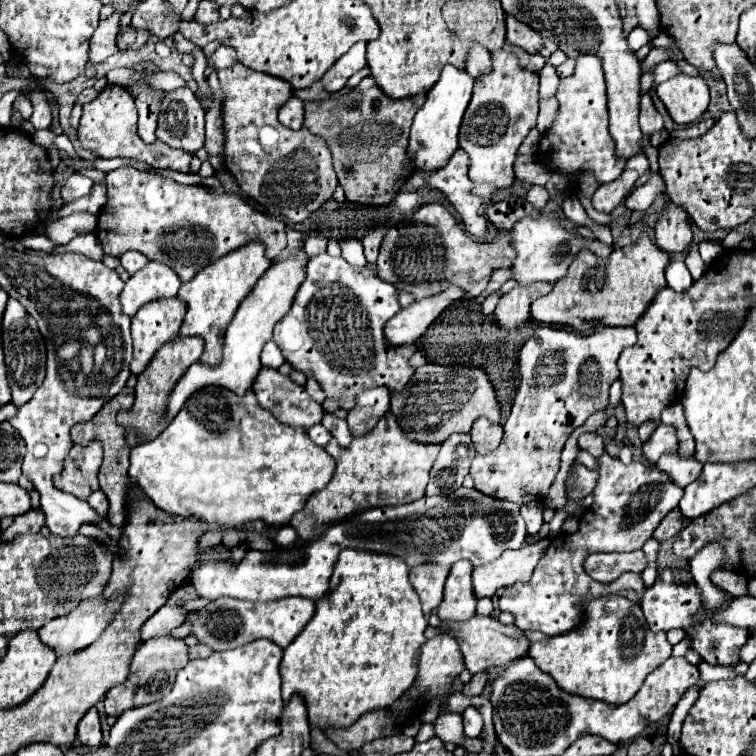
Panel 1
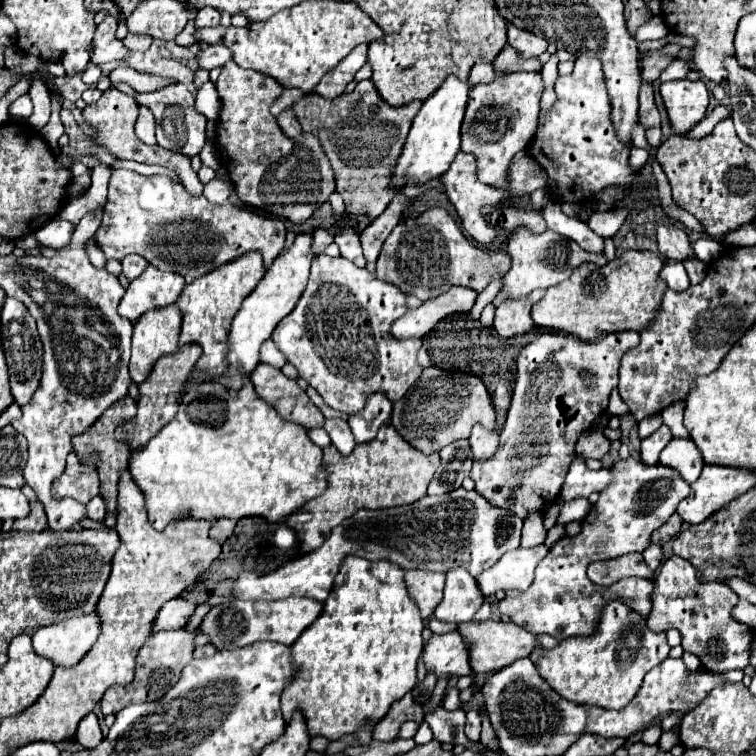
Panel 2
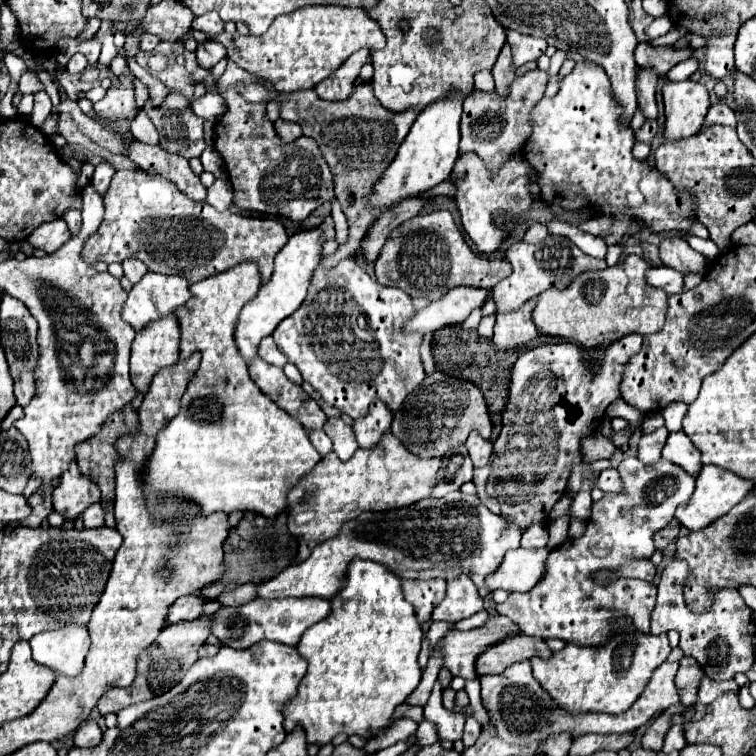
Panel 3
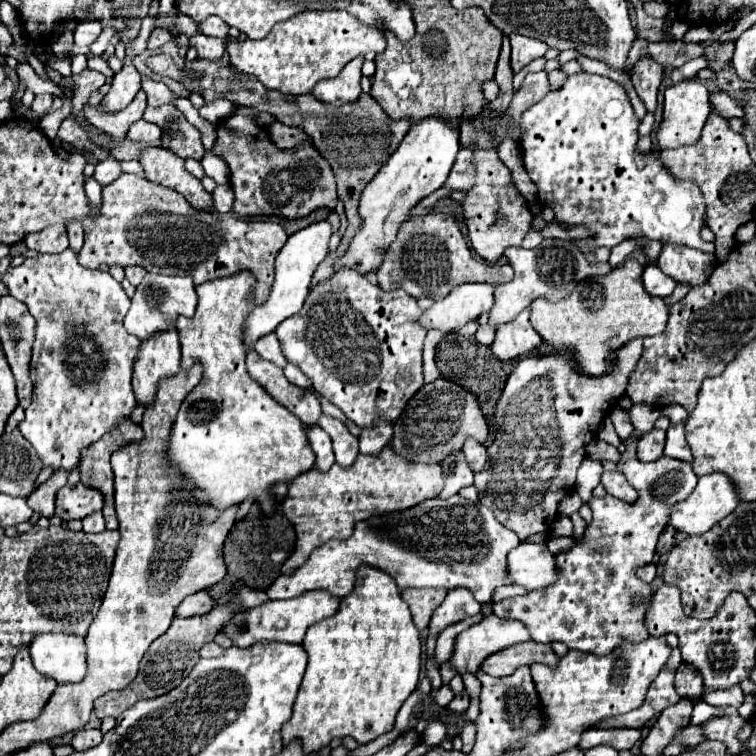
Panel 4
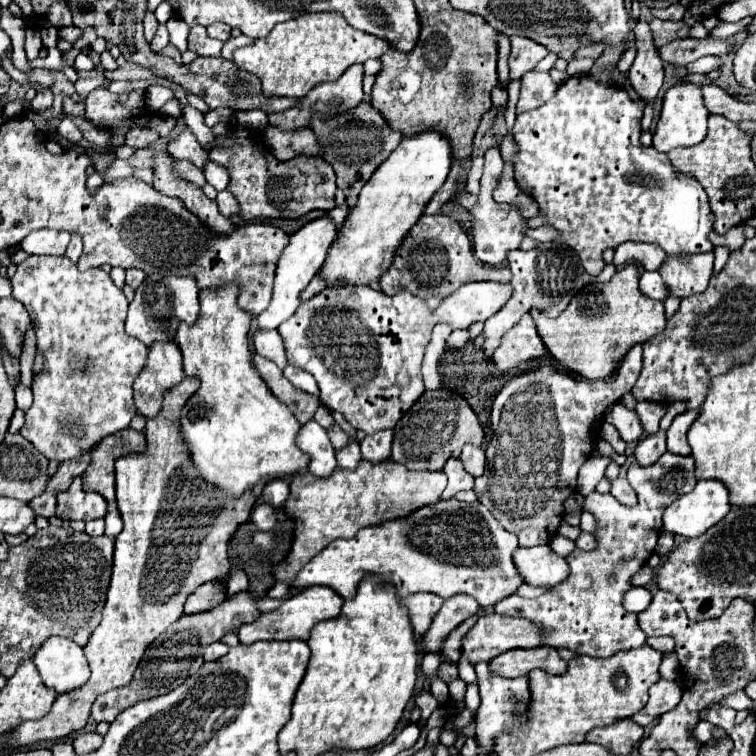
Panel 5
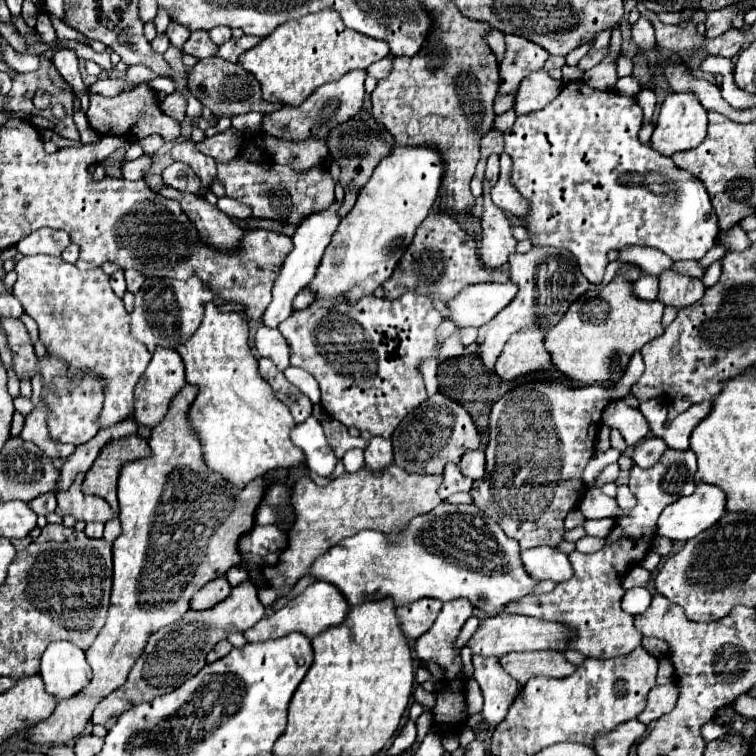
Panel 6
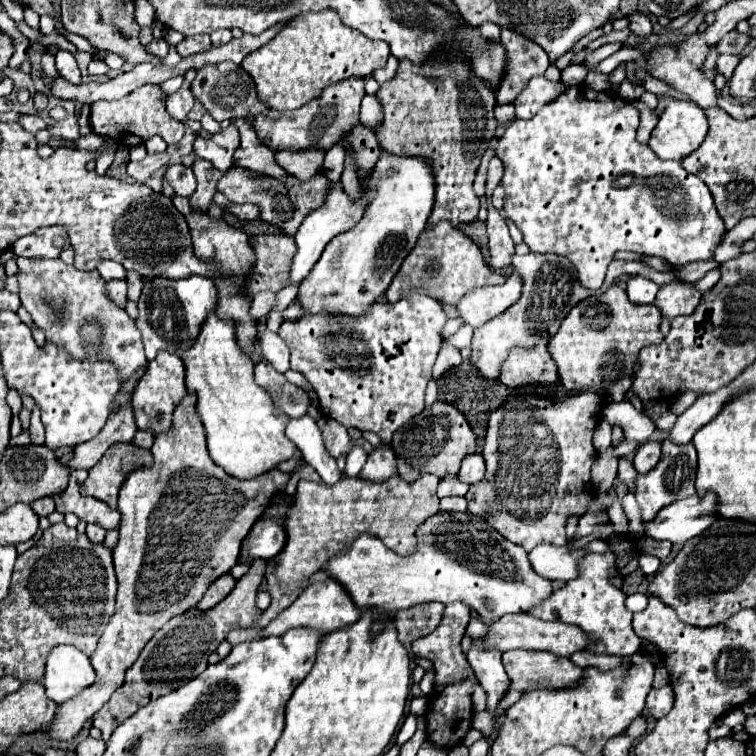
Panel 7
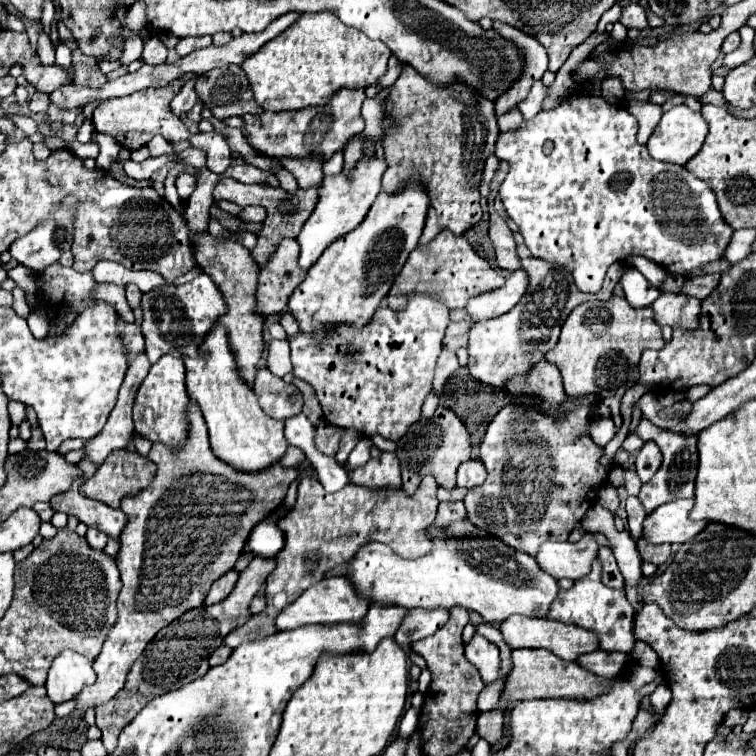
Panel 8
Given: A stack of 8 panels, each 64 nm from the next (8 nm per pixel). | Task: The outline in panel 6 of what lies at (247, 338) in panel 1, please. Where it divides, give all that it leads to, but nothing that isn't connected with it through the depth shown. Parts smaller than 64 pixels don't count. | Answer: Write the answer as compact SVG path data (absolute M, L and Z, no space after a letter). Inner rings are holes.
M334 200L334 204L332 204L330 208L326 208L326 210L322 210L322 212L310 214L310 216L296 228L296 232L294 232L294 236L292 236L294 250L292 250L292 252L286 256L286 260L284 260L282 272L280 272L276 284L274 284L274 290L272 290L274 298L272 298L268 310L266 310L264 316L262 316L262 322L264 322L266 326L276 328L282 320L286 320L286 318L292 314L292 300L294 300L296 294L310 282L310 278L314 278L314 272L316 272L316 268L318 268L318 264L320 264L320 256L324 254L326 246L330 244L332 234L334 234L336 228L338 228L338 222L340 222L338 210L340 210L340 206L342 206L342 202Z

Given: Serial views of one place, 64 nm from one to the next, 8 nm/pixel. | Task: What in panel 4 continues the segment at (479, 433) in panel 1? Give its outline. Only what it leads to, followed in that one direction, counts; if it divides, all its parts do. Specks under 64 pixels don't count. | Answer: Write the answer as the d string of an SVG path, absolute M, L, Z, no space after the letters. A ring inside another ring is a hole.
M468 438L468 440L464 442L462 452L464 452L466 462L468 462L468 466L472 468L472 472L480 472L480 470L486 466L486 462L488 462L486 446L484 446L484 444L478 444L478 442L472 440L472 438Z

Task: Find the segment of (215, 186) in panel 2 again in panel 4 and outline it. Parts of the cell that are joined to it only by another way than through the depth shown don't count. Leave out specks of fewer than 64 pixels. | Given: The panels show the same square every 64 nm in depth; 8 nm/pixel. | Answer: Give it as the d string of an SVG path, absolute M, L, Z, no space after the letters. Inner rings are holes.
M218 186L212 194L214 198L214 208L216 212L220 214L228 214L232 210L232 204L234 204L234 192L230 186Z

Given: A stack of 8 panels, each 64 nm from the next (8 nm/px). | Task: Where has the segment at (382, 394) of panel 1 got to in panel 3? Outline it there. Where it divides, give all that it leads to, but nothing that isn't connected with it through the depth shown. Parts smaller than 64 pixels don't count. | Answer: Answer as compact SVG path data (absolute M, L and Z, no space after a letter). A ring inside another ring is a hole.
M374 402L370 406L368 416L354 422L354 434L360 448L366 450L374 448L380 442L380 438L390 430L390 422L392 422L390 410L386 410L382 402Z

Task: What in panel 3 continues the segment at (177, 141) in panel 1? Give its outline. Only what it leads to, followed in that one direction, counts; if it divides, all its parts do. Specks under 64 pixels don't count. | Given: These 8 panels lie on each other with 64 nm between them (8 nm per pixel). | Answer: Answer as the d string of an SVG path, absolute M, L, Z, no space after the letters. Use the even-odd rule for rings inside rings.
M170 92L162 106L152 106L148 100L144 110L160 132L160 146L180 156L200 156L206 148L202 118L188 110L188 98Z

